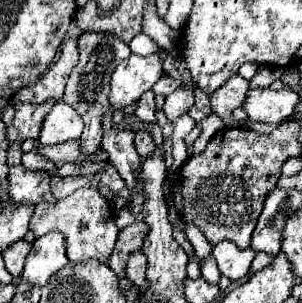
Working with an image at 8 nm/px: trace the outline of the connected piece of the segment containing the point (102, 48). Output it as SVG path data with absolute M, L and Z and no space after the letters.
M83 32L77 40L77 50L79 50L79 62L75 64L71 76L69 76L69 84L65 88L65 102L71 104L85 120L85 134L89 130L89 134L81 136L81 150L85 154L93 154L97 152L97 148L101 148L101 138L103 138L103 114L109 110L109 80L113 70L117 68L117 64L121 60L125 60L131 50L129 46L119 40L117 36L113 36L111 32Z

